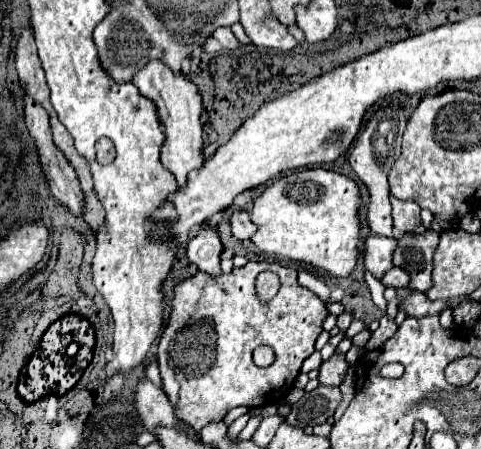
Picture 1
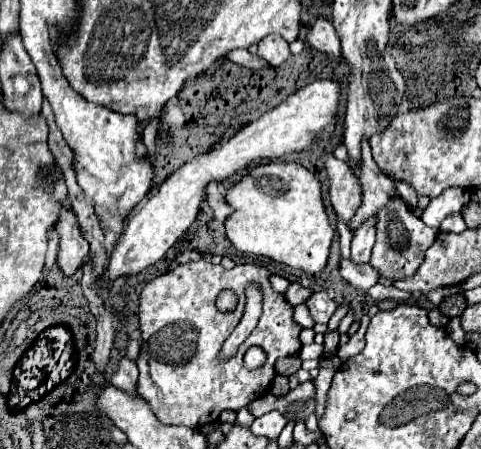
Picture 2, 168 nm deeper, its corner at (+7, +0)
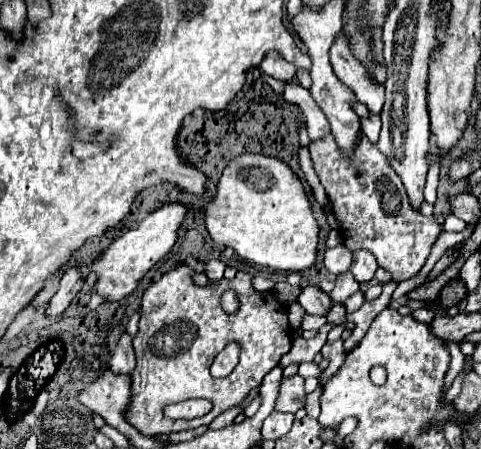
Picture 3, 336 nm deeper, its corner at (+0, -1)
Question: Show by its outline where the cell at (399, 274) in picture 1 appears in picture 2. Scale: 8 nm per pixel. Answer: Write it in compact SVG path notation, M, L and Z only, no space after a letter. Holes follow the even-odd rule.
M342 259L340 261L340 275L354 287L368 291L372 285L378 283L380 273L372 265L356 265L352 261Z

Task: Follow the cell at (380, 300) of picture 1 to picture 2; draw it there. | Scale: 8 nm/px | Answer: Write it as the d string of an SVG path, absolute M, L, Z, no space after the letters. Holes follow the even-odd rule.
M338 219L338 233L340 233L340 243L342 243L342 257L350 259L352 231L340 219Z

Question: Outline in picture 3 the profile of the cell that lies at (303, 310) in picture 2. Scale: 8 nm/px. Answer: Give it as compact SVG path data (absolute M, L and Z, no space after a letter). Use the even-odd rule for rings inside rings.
M299 302L293 303L288 310L288 320L289 324L294 329L299 329L301 327L301 322L303 316L306 312L303 310Z

